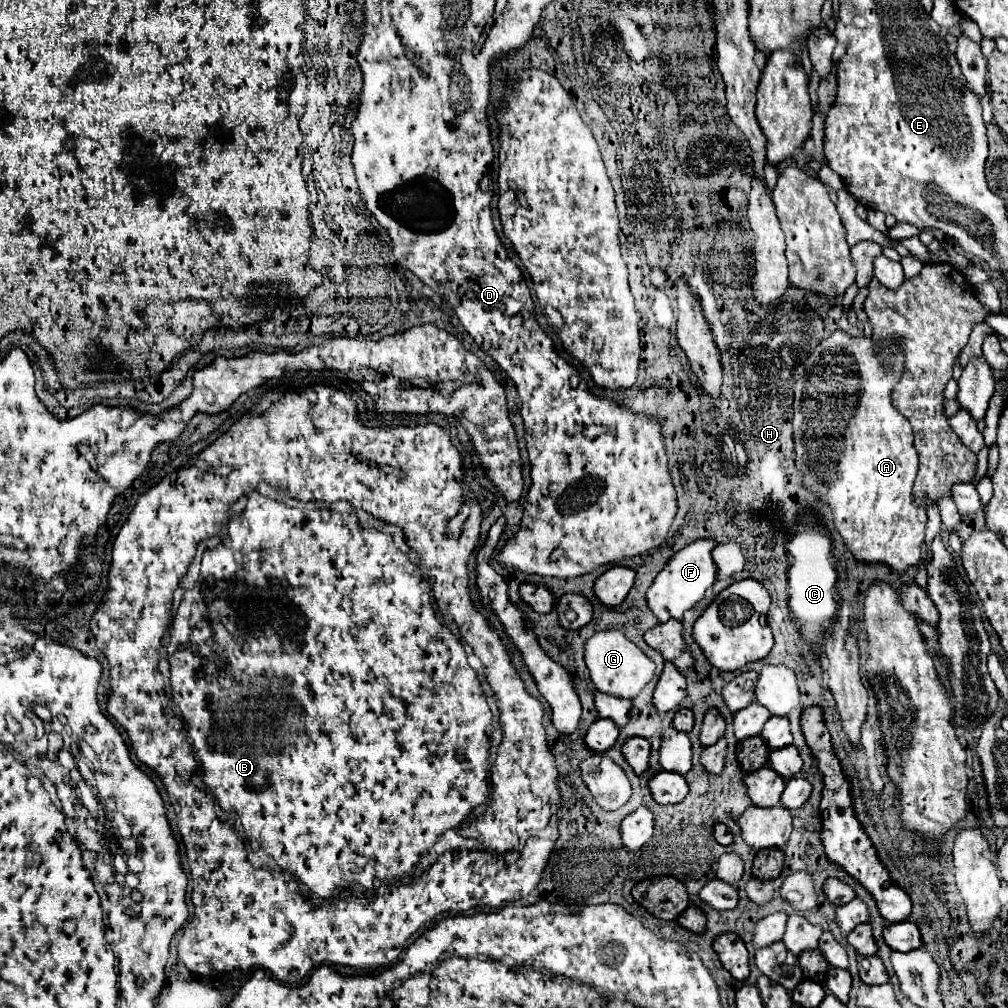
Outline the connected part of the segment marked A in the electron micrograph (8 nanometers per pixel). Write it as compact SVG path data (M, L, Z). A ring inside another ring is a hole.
M834 331L828 339L824 339L804 361L804 377L798 379L794 383L794 417L792 417L792 429L794 429L794 451L796 451L796 469L804 475L802 485L806 489L810 489L814 493L814 497L822 503L826 503L832 509L832 517L834 517L834 527L840 533L840 537L844 539L846 549L852 553L852 557L858 563L884 563L888 565L892 571L902 573L908 567L914 567L922 561L922 543L924 543L924 523L926 523L926 511L922 507L914 505L914 495L912 495L912 485L916 479L916 471L918 471L918 459L916 459L916 449L912 445L912 431L910 431L910 423L906 423L906 417L902 417L898 413L898 409L890 403L890 391L894 389L894 383L900 379L902 373L902 353L894 347L888 349L884 347L880 355L872 353L872 339L866 337L850 337L842 331ZM880 357L886 357L890 361L890 367L882 367L880 365Z

